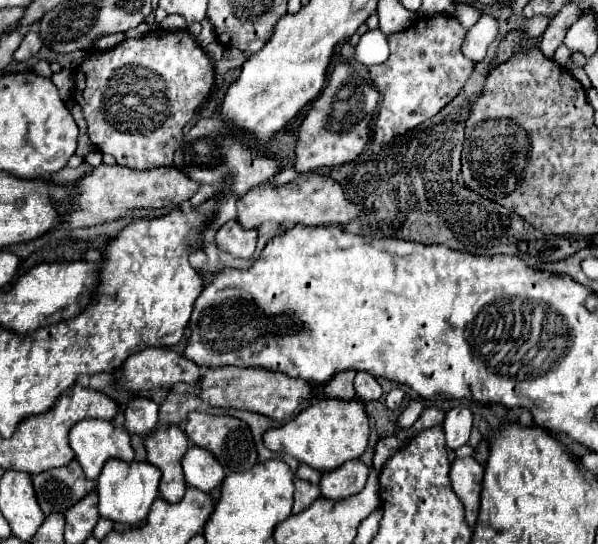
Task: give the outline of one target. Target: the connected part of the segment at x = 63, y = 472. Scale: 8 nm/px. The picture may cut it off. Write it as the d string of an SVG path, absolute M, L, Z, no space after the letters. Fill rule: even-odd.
M70 461L64 467L56 467L32 477L38 505L44 515L64 513L66 507L72 507L88 491L96 489L96 481L88 481L78 465Z

